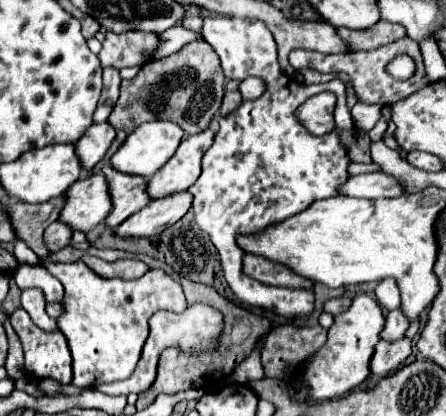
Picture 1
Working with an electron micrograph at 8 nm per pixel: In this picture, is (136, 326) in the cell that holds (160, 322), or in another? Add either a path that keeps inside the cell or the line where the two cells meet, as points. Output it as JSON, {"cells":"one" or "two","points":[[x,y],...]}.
{"cells":"two","points":[[124,380],[131,376],[139,363],[143,346],[150,334],[149,322],[151,316],[159,310],[181,313],[187,308],[188,304]]}

